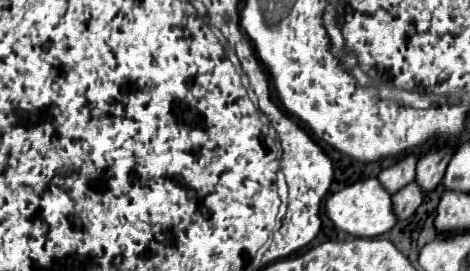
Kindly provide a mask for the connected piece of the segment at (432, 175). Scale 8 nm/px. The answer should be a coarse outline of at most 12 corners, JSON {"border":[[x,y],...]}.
{"border":[[429,151],[419,157],[415,183],[431,193],[441,183],[453,151]]}

